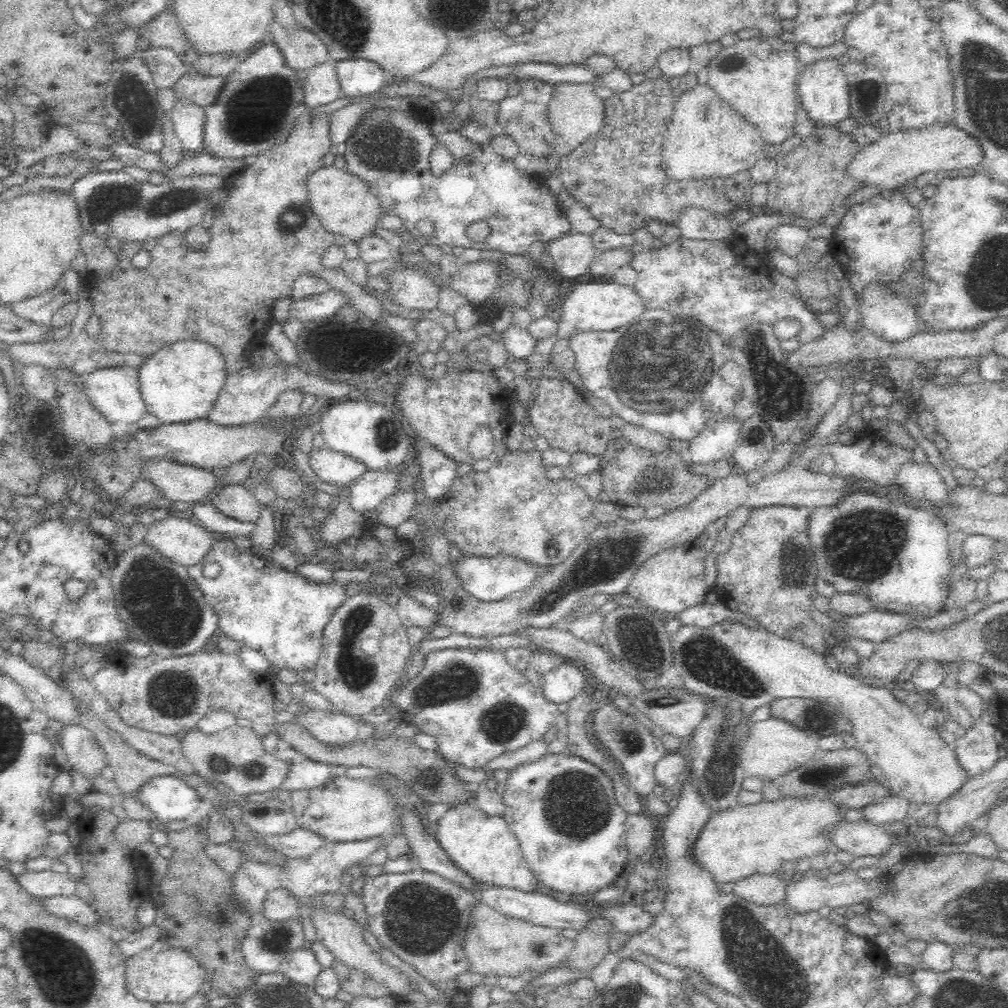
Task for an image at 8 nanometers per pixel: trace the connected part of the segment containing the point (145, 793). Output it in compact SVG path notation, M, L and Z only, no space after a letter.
M178 773L154 777L143 786L137 799L153 811L161 825L188 818L203 801L201 791L189 786Z

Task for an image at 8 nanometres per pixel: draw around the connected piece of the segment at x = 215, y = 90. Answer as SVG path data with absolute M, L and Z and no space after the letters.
M185 74L178 79L173 89L175 94L181 94L195 104L206 108L217 102L226 81L226 77L190 77Z

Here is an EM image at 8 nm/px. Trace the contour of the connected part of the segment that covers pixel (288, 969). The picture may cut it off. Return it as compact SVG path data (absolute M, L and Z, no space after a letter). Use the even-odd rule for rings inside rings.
M296 948L282 960L280 972L297 983L314 985L324 969L310 948Z

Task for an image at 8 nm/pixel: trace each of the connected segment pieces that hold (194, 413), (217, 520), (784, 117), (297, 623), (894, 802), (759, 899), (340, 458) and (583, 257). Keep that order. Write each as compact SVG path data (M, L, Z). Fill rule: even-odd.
M180 340L162 346L140 366L139 383L147 412L164 423L183 423L206 419L222 394L228 372L218 347L198 340Z
M203 501L194 503L184 508L192 508L193 514L210 532L222 533L224 535L240 534L249 535L256 531L257 520L242 520L230 518L229 515L216 510L210 503Z
M762 33L748 39L736 39L728 47L722 46L718 54L707 64L707 74L710 88L718 90L722 100L728 100L731 106L738 110L738 114L754 123L762 141L768 145L778 146L788 139L796 139L796 111L798 106L798 89L796 87L802 73L802 65L796 53L794 40L778 41Z
M227 539L218 540L200 564L190 565L187 569L190 578L200 585L202 593L218 612L220 630L228 638L237 640L244 648L258 651L269 664L280 669L294 669L303 678L312 674L322 654L326 626L335 611L346 601L344 585L340 585L337 581L330 584L307 581L298 573L282 570L271 560L239 553ZM213 561L219 563L220 571L216 578L206 578L202 570L206 564Z
M897 794L888 795L882 802L869 804L862 811L864 820L872 824L900 823L907 817L910 801Z
M777 873L758 874L738 880L733 891L754 904L778 904L784 902L788 886Z
M328 448L309 454L309 464L323 482L341 488L350 487L369 469L357 458Z
M570 232L561 239L546 244L548 244L546 251L557 264L557 275L564 278L582 276L588 272L589 266L598 256L588 234Z

